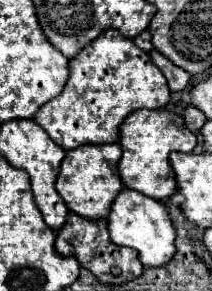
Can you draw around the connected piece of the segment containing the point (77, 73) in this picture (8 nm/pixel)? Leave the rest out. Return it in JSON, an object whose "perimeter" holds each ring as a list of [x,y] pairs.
{"perimeter":[[[105,30],[69,60],[69,78],[61,94],[43,104],[33,120],[65,150],[81,144],[107,144],[117,142],[119,124],[127,114],[139,108],[163,108],[169,102],[169,94],[167,80],[149,60],[149,54],[117,30]]]}

